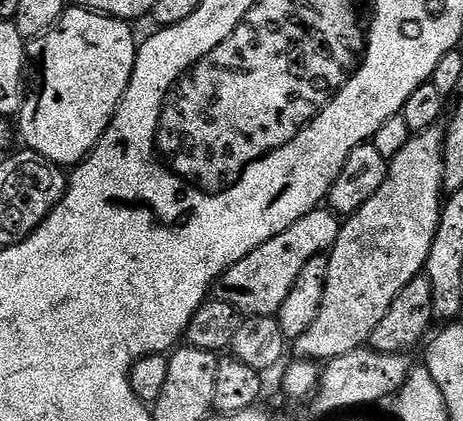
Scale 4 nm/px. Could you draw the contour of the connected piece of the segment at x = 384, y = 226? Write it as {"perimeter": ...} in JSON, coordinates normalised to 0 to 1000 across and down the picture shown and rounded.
{"perimeter":[[[933,297],[920,311],[892,321],[860,359],[860,368],[842,375],[834,435],[799,463],[790,482],[737,532],[734,556],[721,587],[706,603],[708,651],[704,653],[704,701],[695,710],[695,739],[687,758],[670,774],[661,796],[637,803],[641,850],[685,862],[719,857],[724,848],[747,843],[767,829],[795,819],[799,796],[816,767],[825,767],[834,739],[842,739],[842,720],[886,672],[886,663],[916,648],[916,627],[929,606],[929,587],[937,558],[946,549],[955,480],[963,468],[959,447],[959,323],[961,309],[950,297]]]}

